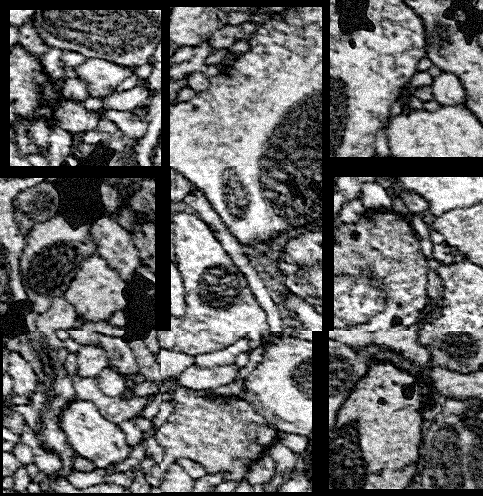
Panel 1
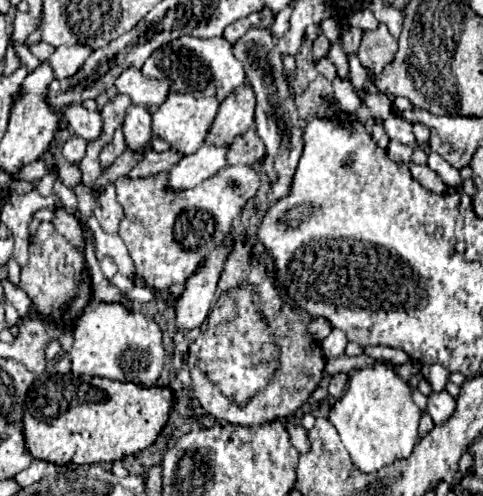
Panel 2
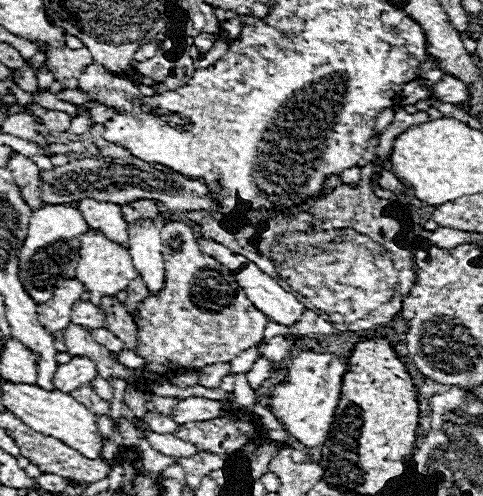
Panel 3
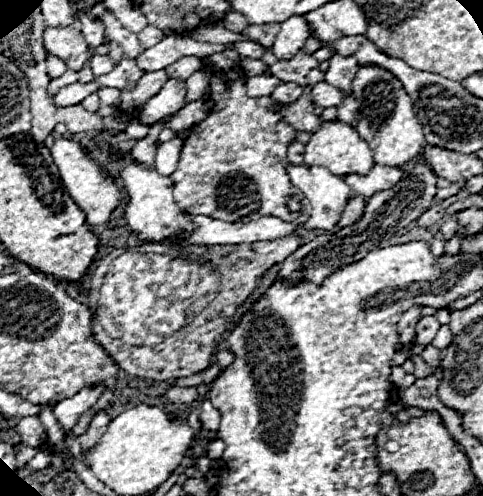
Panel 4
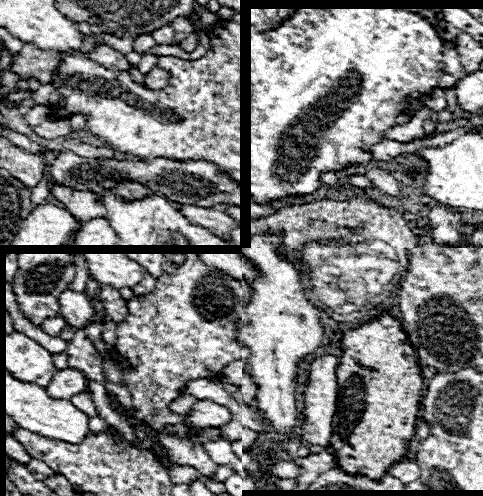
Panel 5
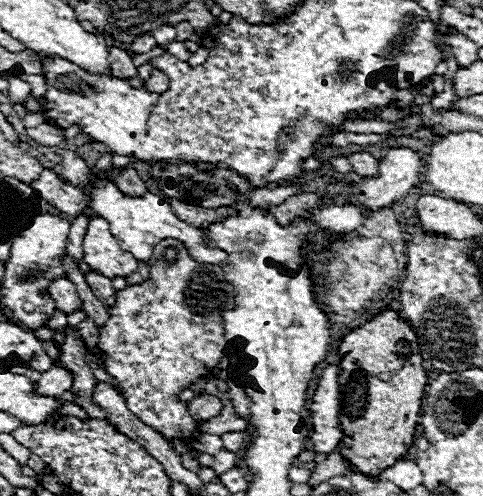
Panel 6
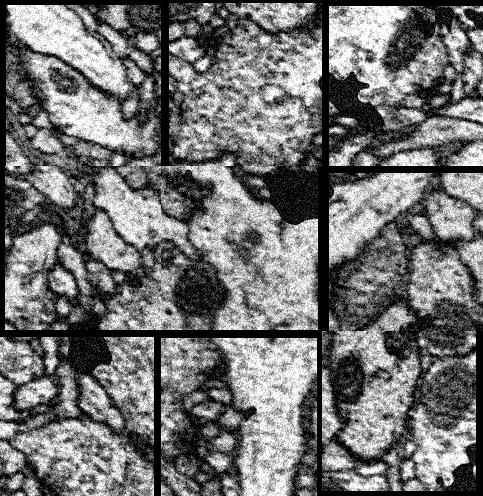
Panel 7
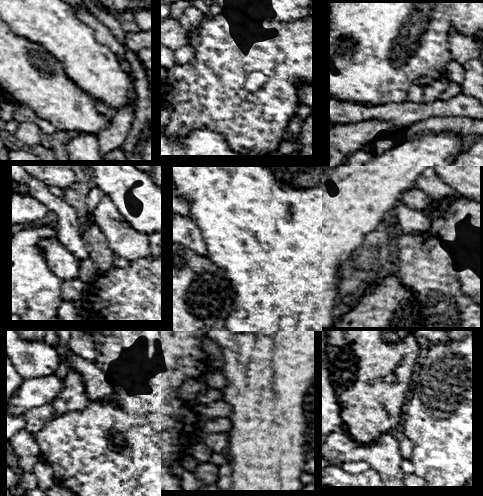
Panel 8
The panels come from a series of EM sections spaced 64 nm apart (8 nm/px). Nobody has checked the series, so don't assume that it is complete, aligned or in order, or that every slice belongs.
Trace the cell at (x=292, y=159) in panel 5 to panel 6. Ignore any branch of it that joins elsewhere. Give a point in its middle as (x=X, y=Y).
(x=358, y=40)

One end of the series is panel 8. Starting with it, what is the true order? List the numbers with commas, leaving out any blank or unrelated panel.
8, 7, 6, 5, 4, 3, 2, 1

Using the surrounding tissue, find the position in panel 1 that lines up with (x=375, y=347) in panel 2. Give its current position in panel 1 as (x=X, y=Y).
(x=378, y=134)

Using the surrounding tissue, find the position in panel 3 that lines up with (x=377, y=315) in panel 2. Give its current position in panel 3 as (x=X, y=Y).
(x=339, y=133)

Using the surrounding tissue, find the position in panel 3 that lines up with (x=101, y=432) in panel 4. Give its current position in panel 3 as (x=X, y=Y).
(x=468, y=200)

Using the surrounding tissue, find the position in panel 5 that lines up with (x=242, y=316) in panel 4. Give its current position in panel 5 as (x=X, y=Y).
(x=295, y=204)

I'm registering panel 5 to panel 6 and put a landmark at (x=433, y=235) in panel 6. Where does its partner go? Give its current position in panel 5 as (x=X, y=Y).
(x=442, y=243)

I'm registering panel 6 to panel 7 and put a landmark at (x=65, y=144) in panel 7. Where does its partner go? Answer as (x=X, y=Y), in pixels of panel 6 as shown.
(x=59, y=139)

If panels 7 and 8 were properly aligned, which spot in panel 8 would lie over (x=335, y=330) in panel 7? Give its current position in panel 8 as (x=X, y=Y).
(x=326, y=319)

